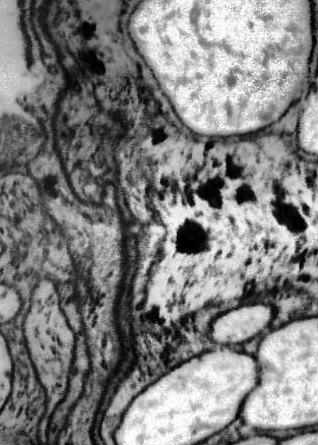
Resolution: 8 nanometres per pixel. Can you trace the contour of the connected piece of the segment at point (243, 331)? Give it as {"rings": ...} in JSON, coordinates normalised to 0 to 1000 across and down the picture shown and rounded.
{"rings":[[[774,683],[679,710],[648,746],[654,764],[686,778],[755,778],[805,751],[843,742],[862,715],[862,692],[843,683]]]}

